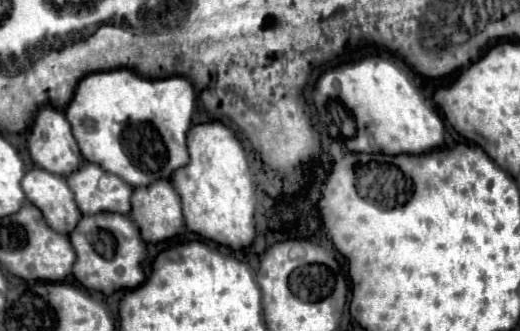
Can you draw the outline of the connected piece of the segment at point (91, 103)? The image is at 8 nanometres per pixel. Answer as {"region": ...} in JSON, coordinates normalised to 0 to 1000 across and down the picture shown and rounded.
{"region":[[[221,208],[221,215],[190,215],[190,221],[163,227],[163,233],[152,245],[152,257],[148,257],[137,311],[125,323],[125,353],[129,353],[129,366],[137,372],[137,390],[140,390],[144,426],[152,432],[152,456],[156,456],[156,468],[160,468],[163,486],[187,492],[187,498],[194,498],[202,517],[229,529],[229,535],[233,535],[237,547],[244,547],[252,565],[279,565],[279,559],[287,559],[287,553],[294,553],[294,547],[302,547],[302,541],[325,541],[325,535],[333,529],[337,511],[344,511],[344,505],[352,505],[352,498],[363,492],[363,462],[360,462],[356,414],[360,414],[363,384],[367,384],[371,329],[375,329],[375,275],[371,275],[371,257],[367,257],[356,233],[283,239],[283,233],[263,227],[263,221],[252,215],[252,208]]]}

